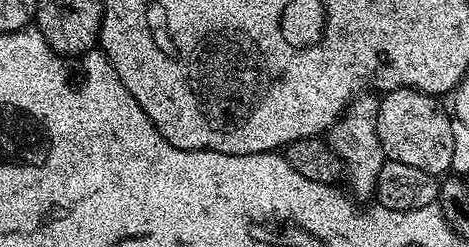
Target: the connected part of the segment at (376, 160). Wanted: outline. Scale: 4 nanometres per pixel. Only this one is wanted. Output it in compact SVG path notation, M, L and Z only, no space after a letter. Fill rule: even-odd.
M364 91L348 102L348 108L337 117L331 129L327 130L328 148L333 149L346 170L346 182L352 188L351 196L371 198L376 191L378 171L385 163L384 152L378 139L378 111L380 97L375 92Z

